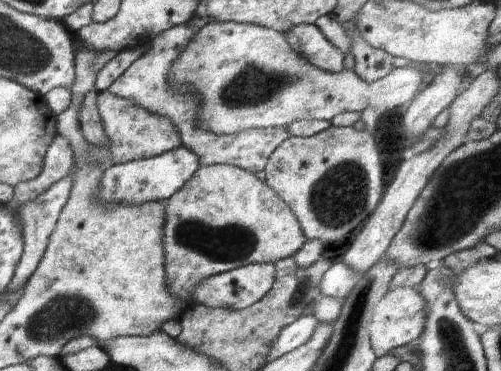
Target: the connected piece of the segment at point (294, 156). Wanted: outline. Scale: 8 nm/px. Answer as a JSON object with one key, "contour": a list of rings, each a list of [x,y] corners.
{"contour":[[[331,125],[314,136],[290,136],[272,152],[264,174],[266,184],[279,194],[296,216],[306,239],[316,239],[324,245],[343,242],[350,232],[373,214],[387,189],[384,161],[377,142],[369,132],[352,126],[341,128]]]}

